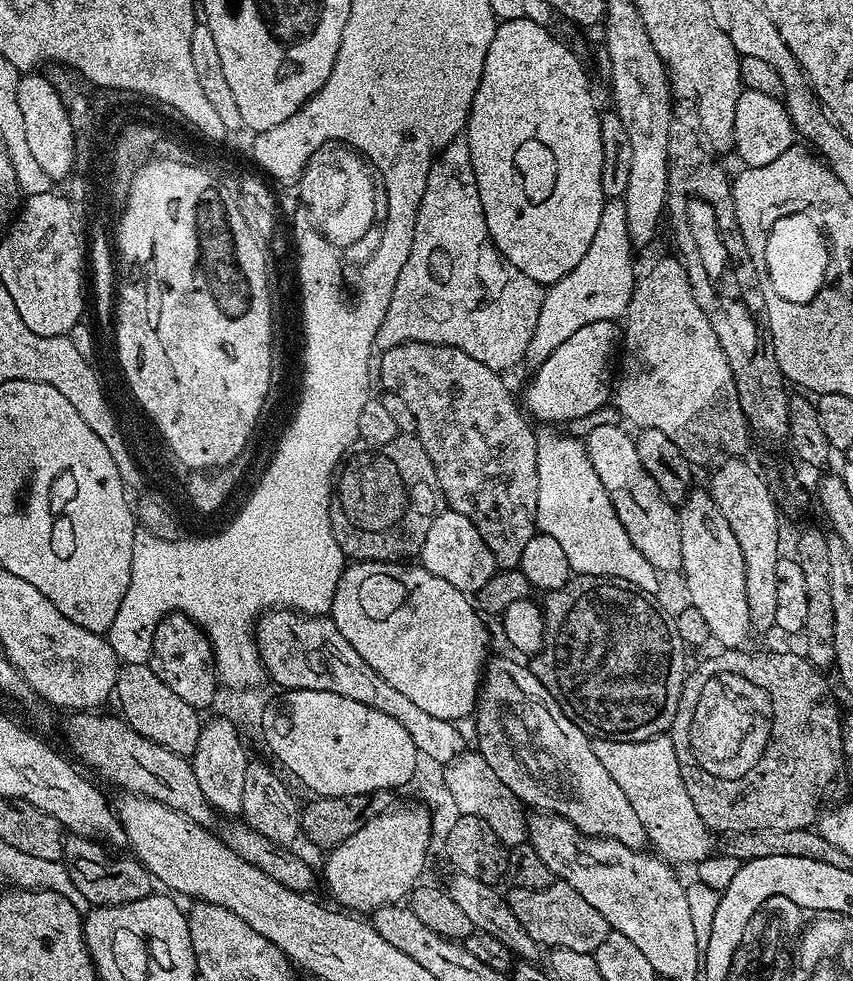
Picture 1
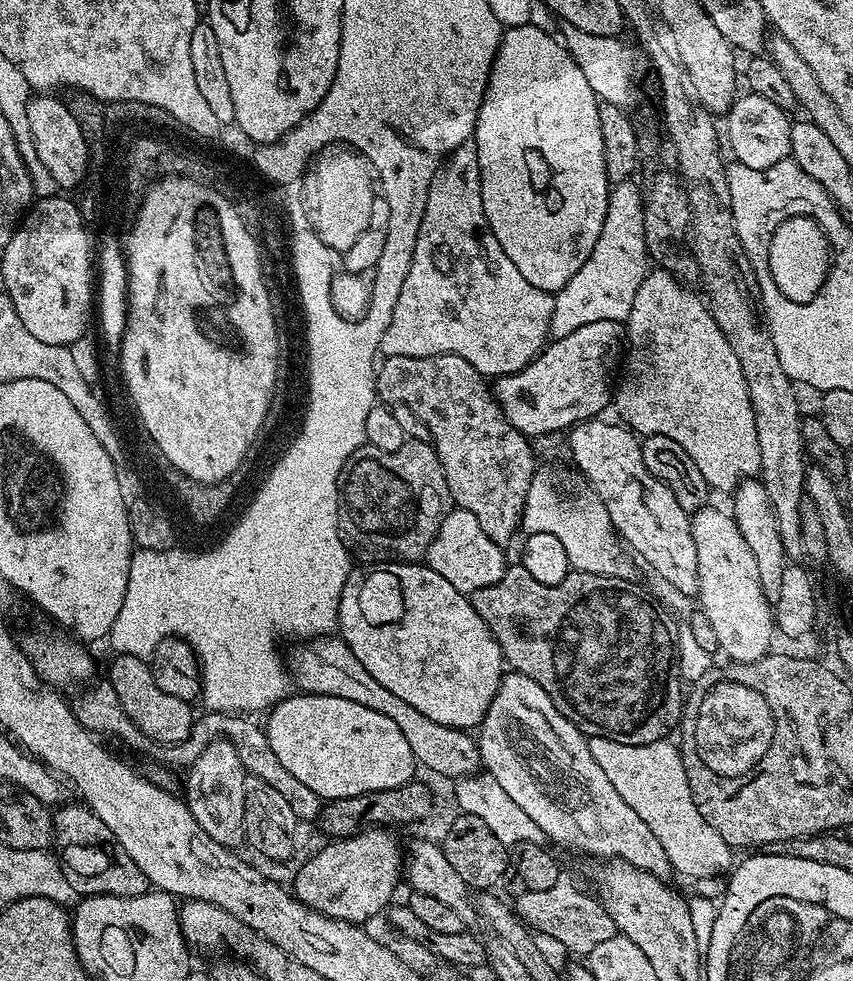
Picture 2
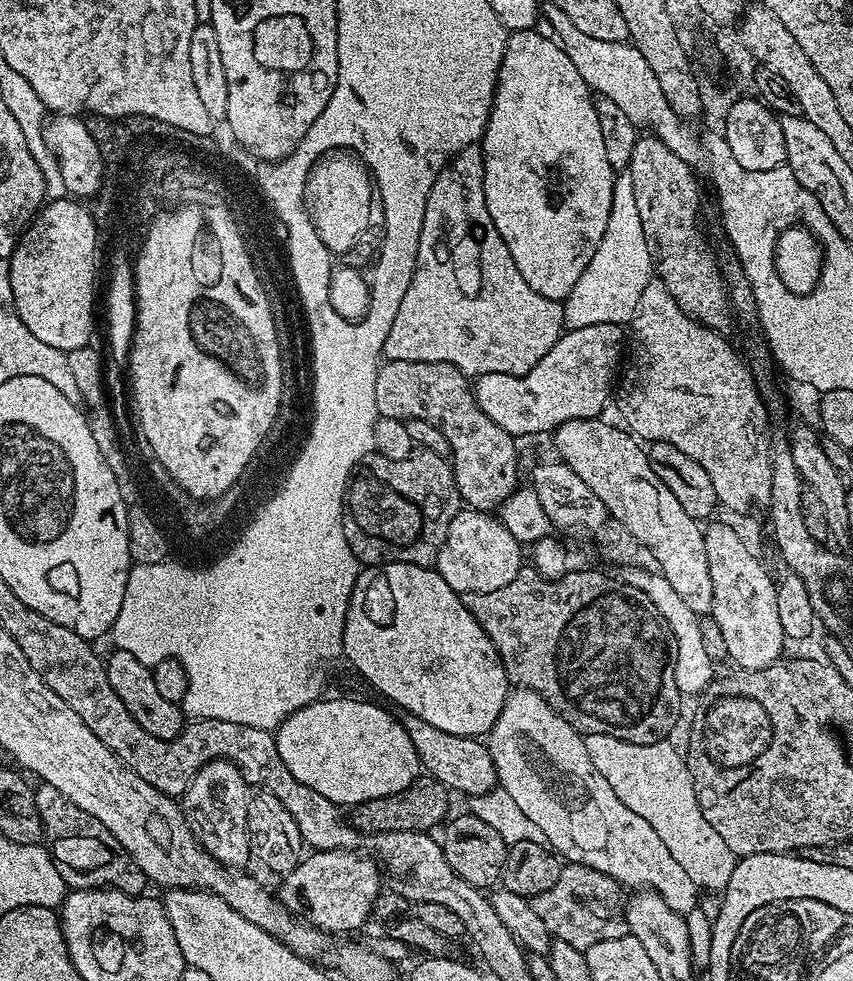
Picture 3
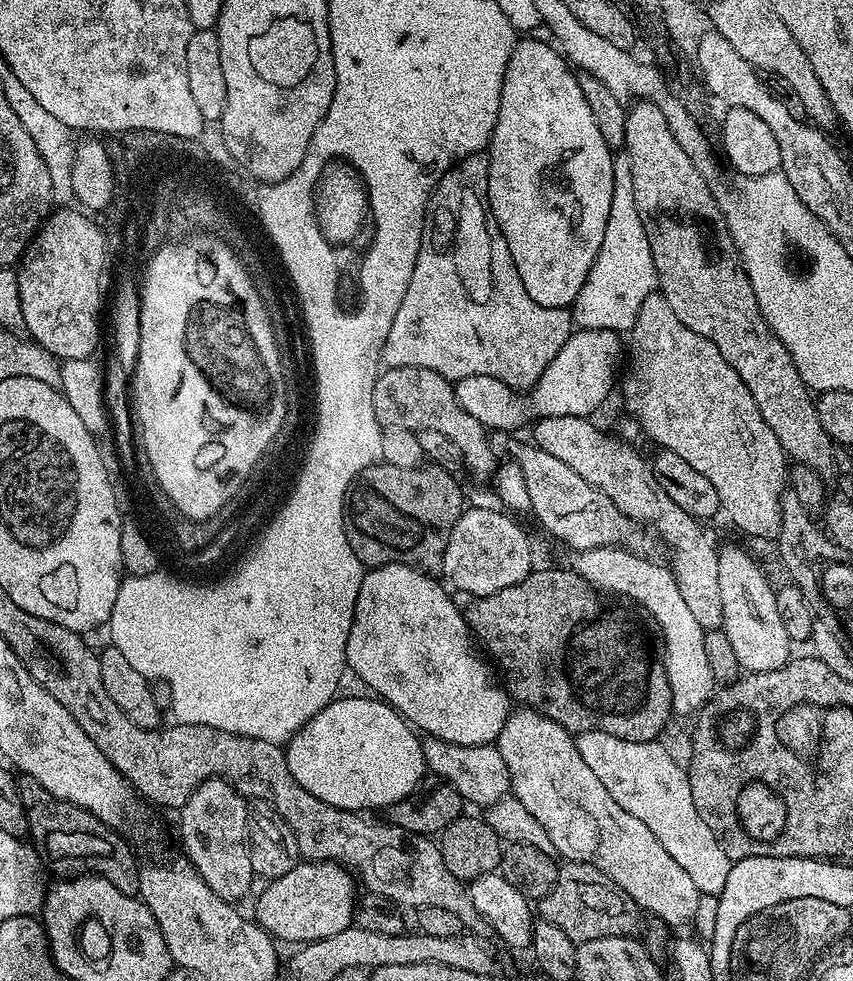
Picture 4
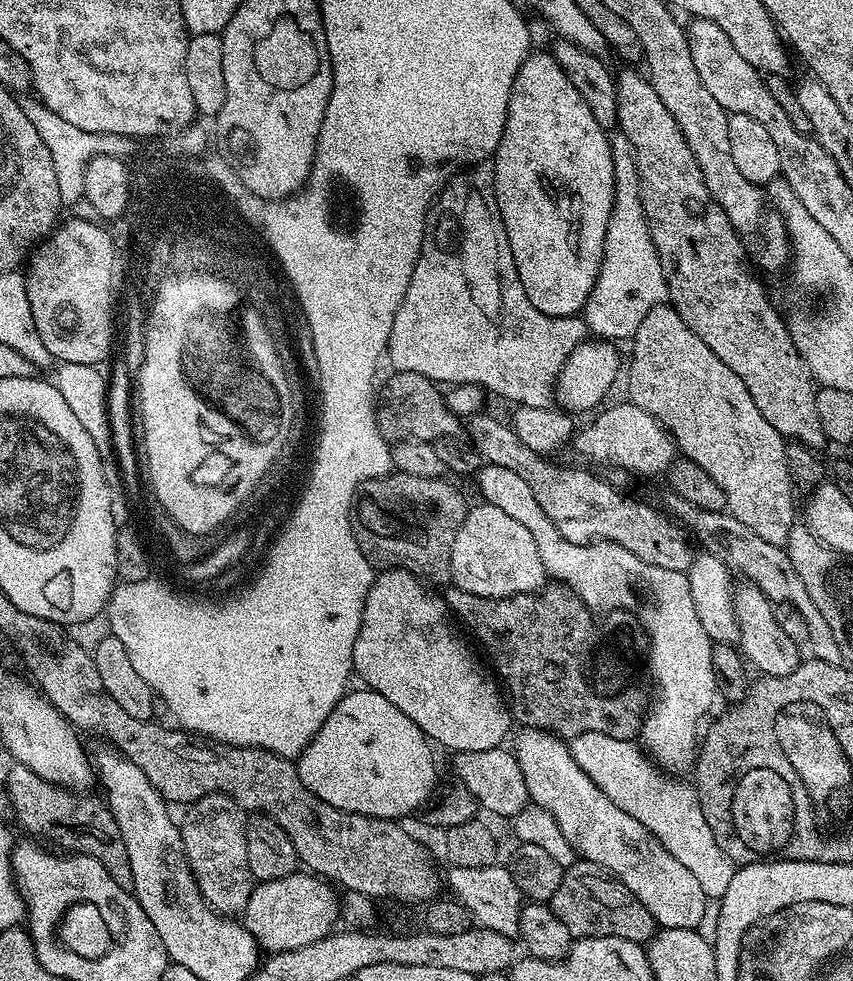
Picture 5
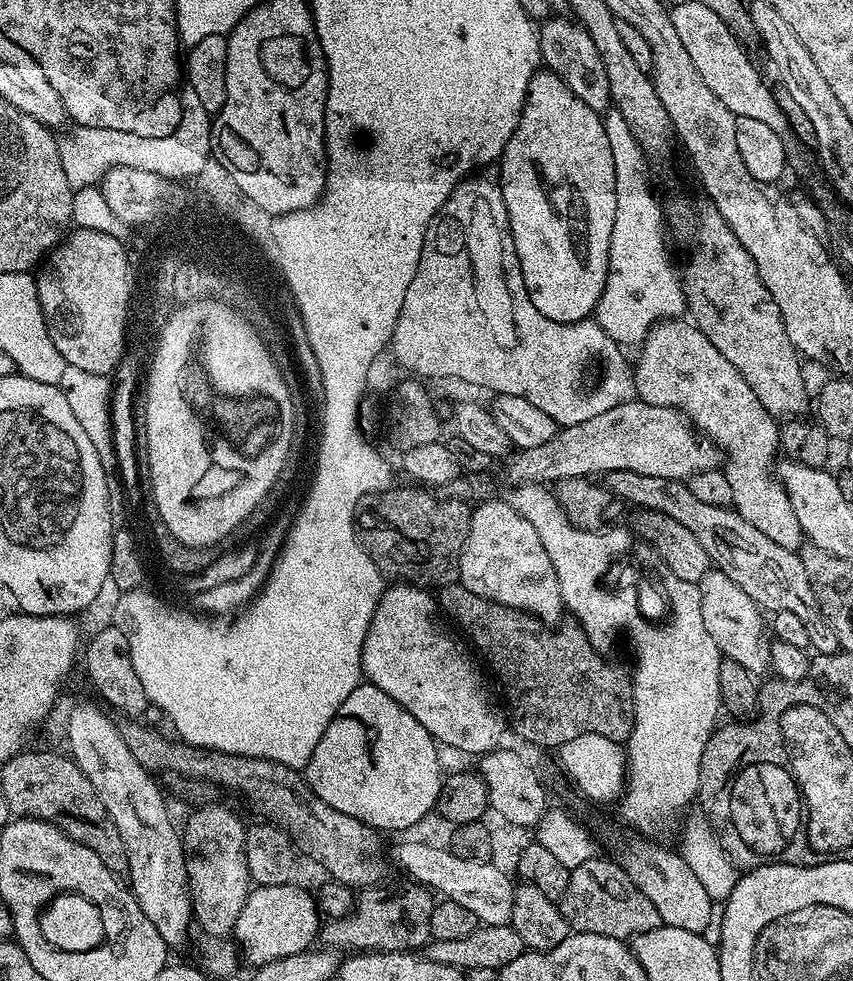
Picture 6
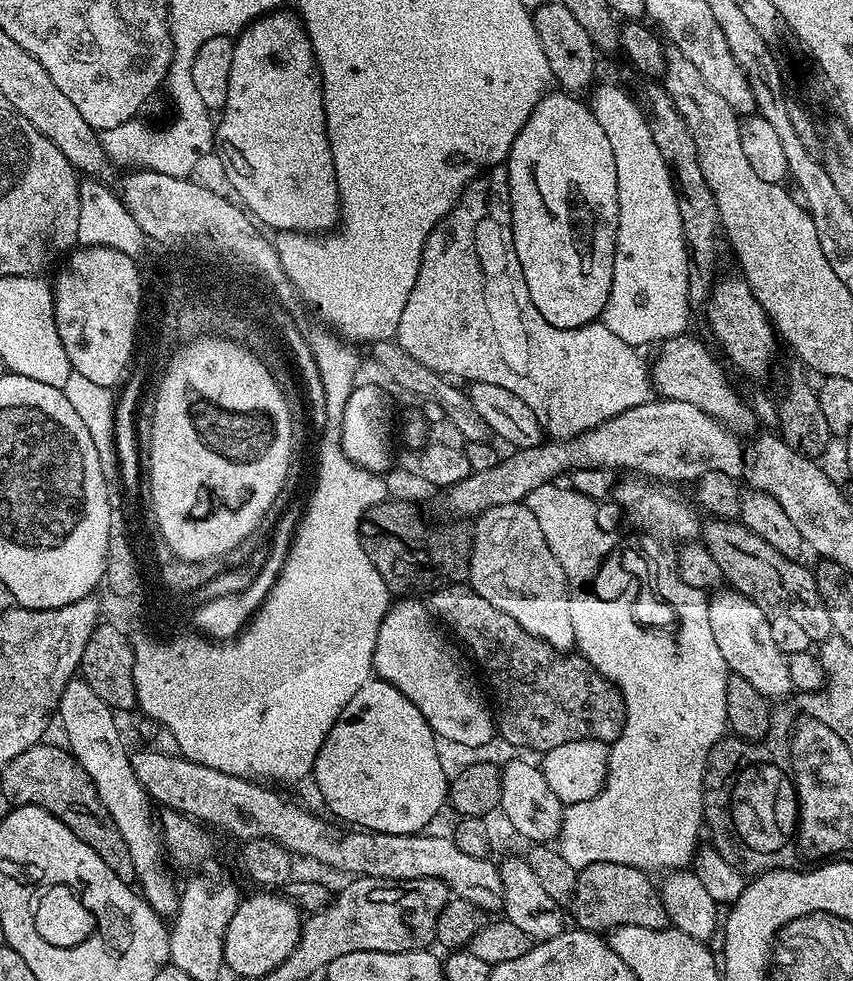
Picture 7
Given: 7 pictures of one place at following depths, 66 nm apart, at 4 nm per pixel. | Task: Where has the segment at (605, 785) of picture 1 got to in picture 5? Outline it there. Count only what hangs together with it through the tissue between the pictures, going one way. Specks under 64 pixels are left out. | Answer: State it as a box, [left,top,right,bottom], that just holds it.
[514,727,709,929]

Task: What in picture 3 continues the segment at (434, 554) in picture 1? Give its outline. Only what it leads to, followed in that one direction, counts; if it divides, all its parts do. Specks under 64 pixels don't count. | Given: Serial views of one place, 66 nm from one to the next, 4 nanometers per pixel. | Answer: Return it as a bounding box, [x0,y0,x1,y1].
[435,507,522,593]

